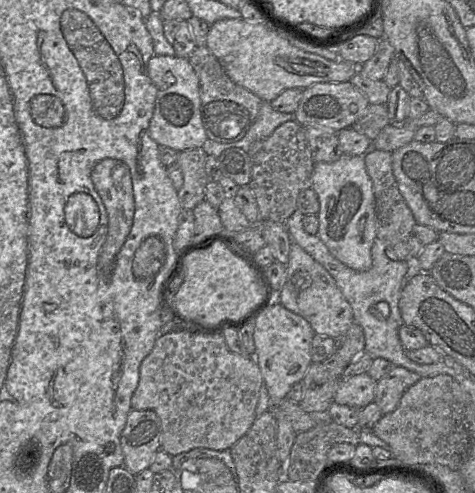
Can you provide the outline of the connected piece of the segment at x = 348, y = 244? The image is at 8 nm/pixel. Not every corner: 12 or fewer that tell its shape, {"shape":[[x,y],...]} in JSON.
{"shape":[[364,155],[315,163],[317,235],[369,270],[377,222]]}

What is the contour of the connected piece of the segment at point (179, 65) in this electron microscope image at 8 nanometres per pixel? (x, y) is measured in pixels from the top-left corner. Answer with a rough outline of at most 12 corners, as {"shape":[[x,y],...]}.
{"shape":[[156,55],[150,137],[202,148],[199,78],[189,58]]}

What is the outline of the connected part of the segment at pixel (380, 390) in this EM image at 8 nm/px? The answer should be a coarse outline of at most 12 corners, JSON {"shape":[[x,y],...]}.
{"shape":[[394,366],[376,382],[374,402],[382,415],[396,409],[421,376]]}

